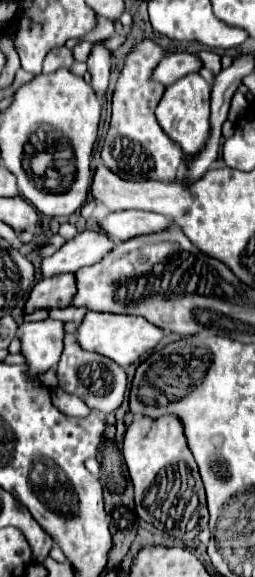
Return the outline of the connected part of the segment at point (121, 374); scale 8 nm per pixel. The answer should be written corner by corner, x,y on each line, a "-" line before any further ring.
64,334
64,352
62,352
62,360
58,362
56,376
58,376
58,386
64,392
76,394
78,398
82,398
90,410
108,414
108,412
114,412
124,400
126,372
112,360
106,360
104,356
78,348
74,334

